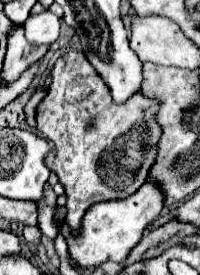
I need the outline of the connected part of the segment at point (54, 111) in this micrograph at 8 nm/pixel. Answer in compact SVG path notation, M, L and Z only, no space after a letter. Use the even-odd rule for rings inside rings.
M69 51L59 57L51 75L53 83L37 107L37 131L55 145L47 165L65 187L65 223L71 235L77 235L81 219L91 205L125 199L145 183L155 161L161 127L155 121L157 103L141 93L123 105L115 105L109 87L105 87L81 51ZM91 119L95 119L95 125L89 125Z

